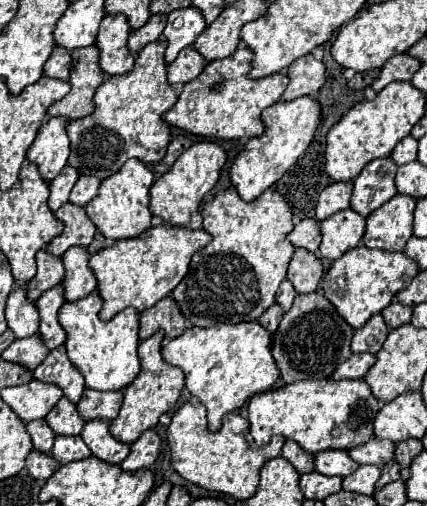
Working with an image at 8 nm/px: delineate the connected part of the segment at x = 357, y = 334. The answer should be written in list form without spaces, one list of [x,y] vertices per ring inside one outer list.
[[[381,314],[377,316],[371,316],[367,320],[367,324],[359,330],[353,332],[353,340],[351,340],[351,352],[371,352],[371,354],[377,354],[385,342],[389,334],[389,328],[385,326]]]

